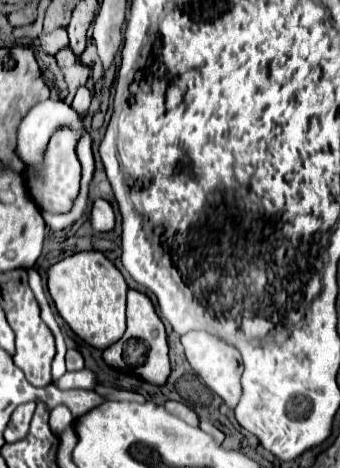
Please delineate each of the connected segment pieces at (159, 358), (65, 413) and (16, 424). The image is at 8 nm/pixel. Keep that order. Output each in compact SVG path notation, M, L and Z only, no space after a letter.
M129 291L126 301L126 331L125 335L113 343L111 347L107 347L103 351L103 359L109 367L115 369L125 369L131 367L135 371L135 375L143 377L149 383L155 385L165 385L169 373L171 373L171 365L169 365L169 347L167 347L167 335L165 335L165 325L159 319L159 315L155 313L155 307L151 303L151 299L139 291Z
M65 405L56 406L51 411L51 419L49 419L49 425L51 425L51 431L55 435L59 435L69 423L73 423L74 417L71 411L65 407Z
M29 401L25 405L19 405L13 415L11 415L11 421L5 429L5 441L7 443L13 443L13 441L19 441L27 435L29 431L29 423L31 423L31 417L33 417L33 411L35 411L35 403Z

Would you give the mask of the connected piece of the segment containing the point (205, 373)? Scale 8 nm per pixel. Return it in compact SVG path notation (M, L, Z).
M189 331L181 337L181 343L185 347L185 357L193 371L203 379L203 383L217 393L229 409L235 409L241 397L241 373L243 373L243 361L235 347L229 347L221 339L205 333L205 331Z

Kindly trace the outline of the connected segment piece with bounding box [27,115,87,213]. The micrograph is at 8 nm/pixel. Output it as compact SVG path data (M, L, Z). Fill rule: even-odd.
M87 115L78 117L78 122L73 127L60 127L51 137L49 147L45 151L45 169L43 169L43 177L39 181L31 181L29 183L29 195L33 197L35 203L39 203L41 209L49 211L49 213L65 213L69 209L63 207L71 207L73 199L79 193L79 179L81 179L81 165L75 157L75 143L80 138L81 131L85 130L84 122Z

